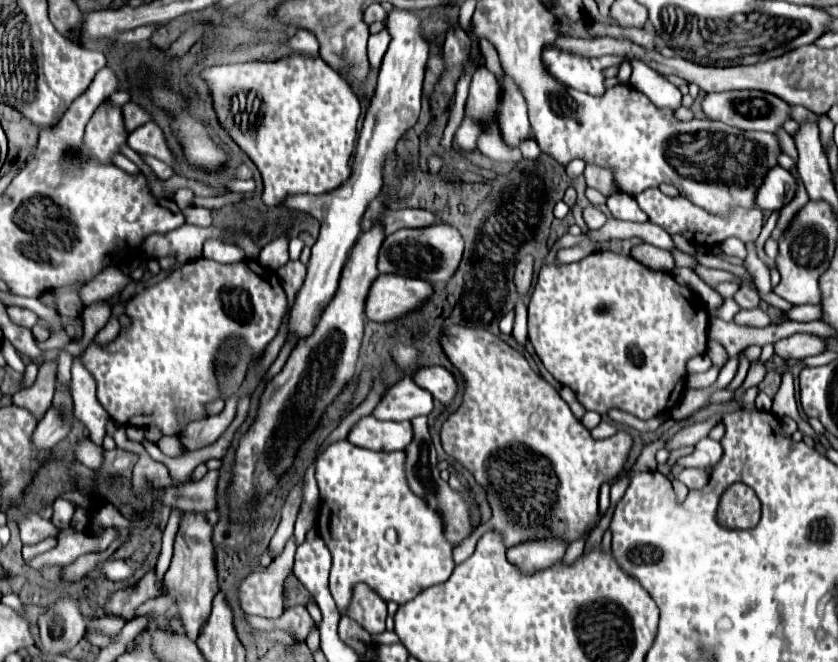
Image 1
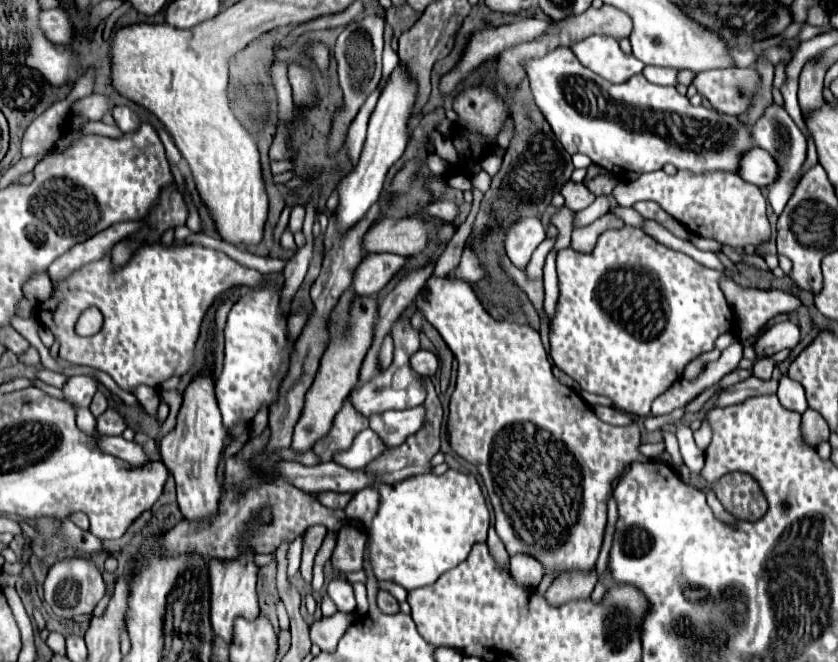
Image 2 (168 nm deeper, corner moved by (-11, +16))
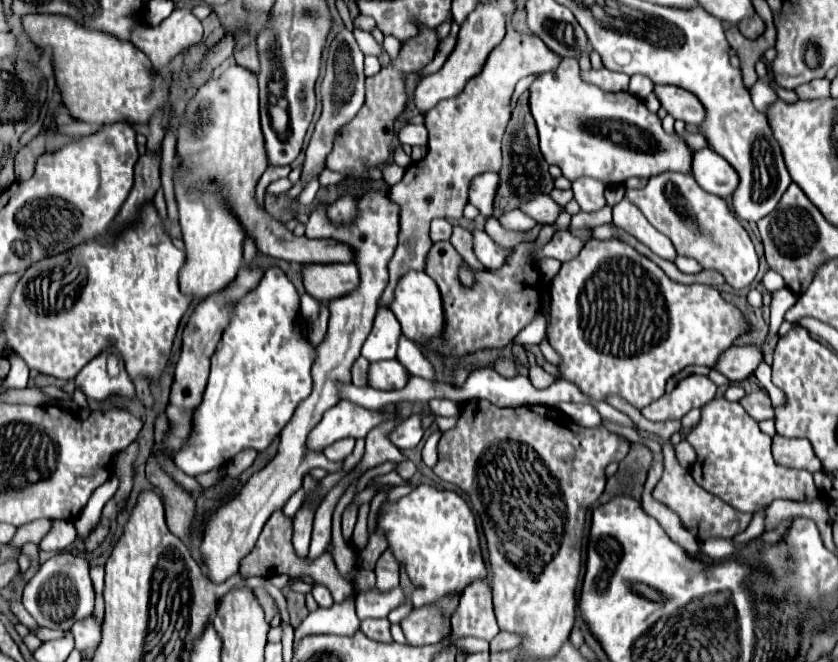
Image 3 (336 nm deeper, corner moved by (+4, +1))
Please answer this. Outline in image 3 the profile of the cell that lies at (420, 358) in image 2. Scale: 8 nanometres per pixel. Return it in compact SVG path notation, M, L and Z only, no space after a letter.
M376 361L368 367L368 385L380 391L402 389L408 383L406 369L396 361Z

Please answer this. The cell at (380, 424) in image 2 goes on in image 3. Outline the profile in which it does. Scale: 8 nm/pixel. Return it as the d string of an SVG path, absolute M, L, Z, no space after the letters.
M420 411L414 413L412 417L408 417L406 421L402 421L392 433L390 433L390 441L398 447L398 449L412 449L420 443L424 429L422 429L422 417L424 415L432 415L432 411Z

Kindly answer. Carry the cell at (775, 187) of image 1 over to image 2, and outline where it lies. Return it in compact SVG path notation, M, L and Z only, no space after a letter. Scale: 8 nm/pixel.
M753 148L743 156L739 176L759 188L767 188L779 178L779 162L763 148Z

